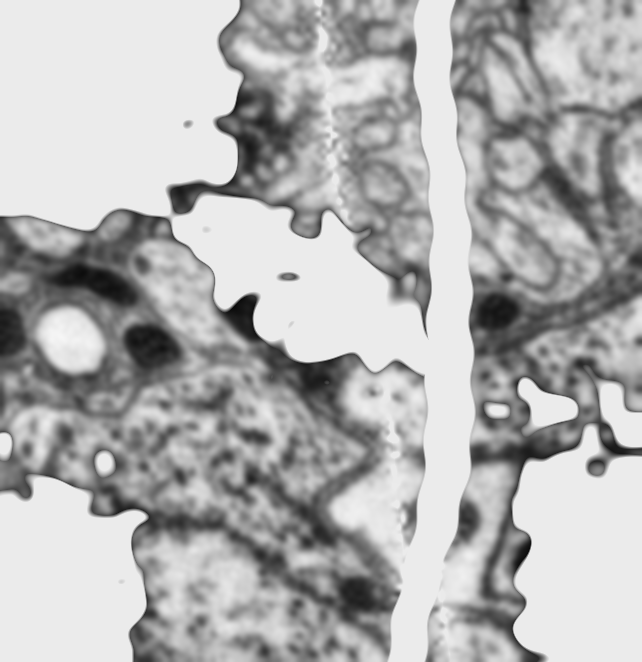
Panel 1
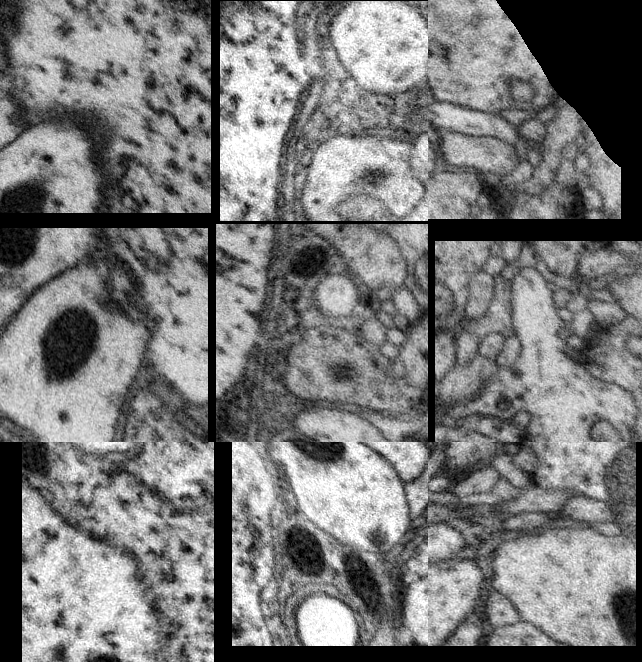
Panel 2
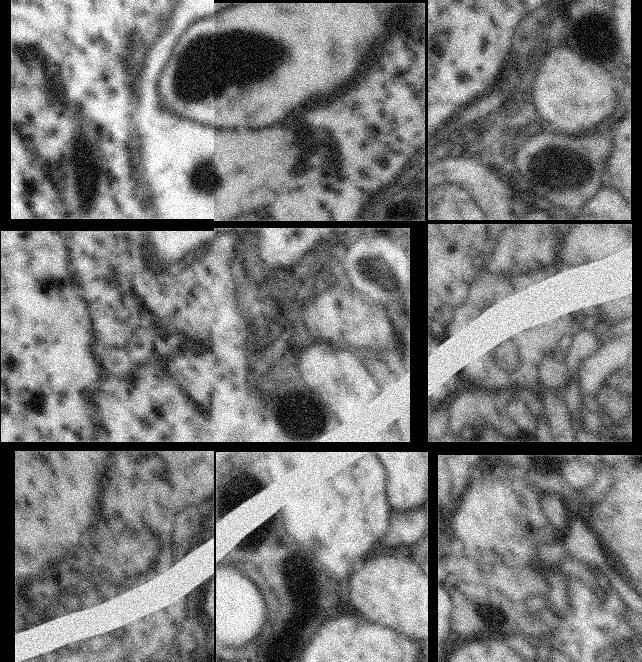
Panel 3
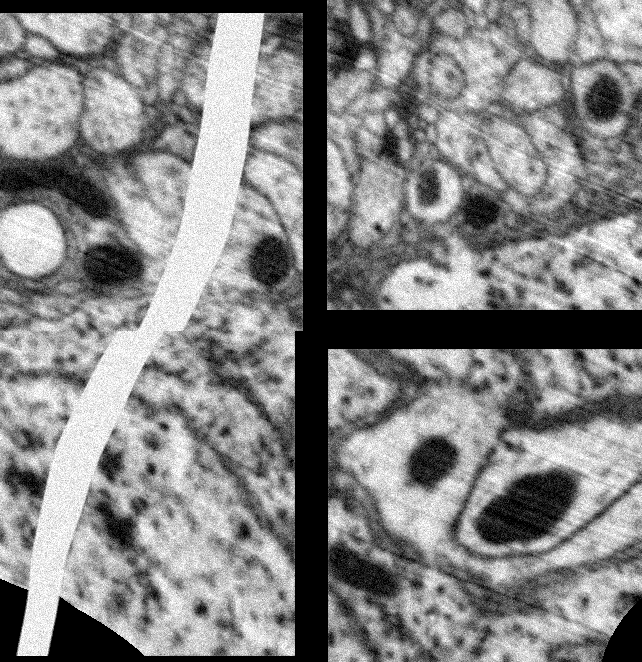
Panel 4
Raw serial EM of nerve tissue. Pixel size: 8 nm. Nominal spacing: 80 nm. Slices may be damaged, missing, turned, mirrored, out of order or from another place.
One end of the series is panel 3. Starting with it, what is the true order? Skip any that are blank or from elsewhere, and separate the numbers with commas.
3, 4, 1, 2

